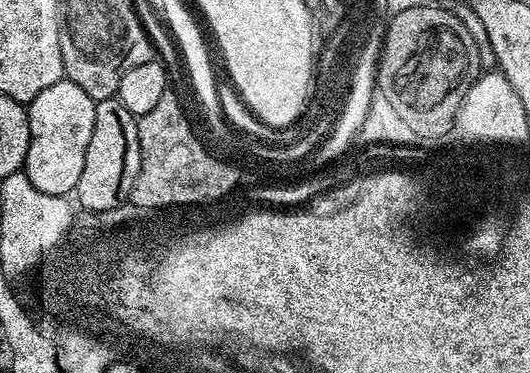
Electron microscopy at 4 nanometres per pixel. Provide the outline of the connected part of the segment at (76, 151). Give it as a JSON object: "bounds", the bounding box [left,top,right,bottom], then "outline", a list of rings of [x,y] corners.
{"bounds":[24,77,95,197],"outline":[[[64,77],[56,85],[48,85],[44,93],[36,93],[28,105],[30,144],[24,170],[40,193],[66,197],[77,188],[80,173],[84,173],[84,153],[92,141],[95,102],[80,85]]]}

